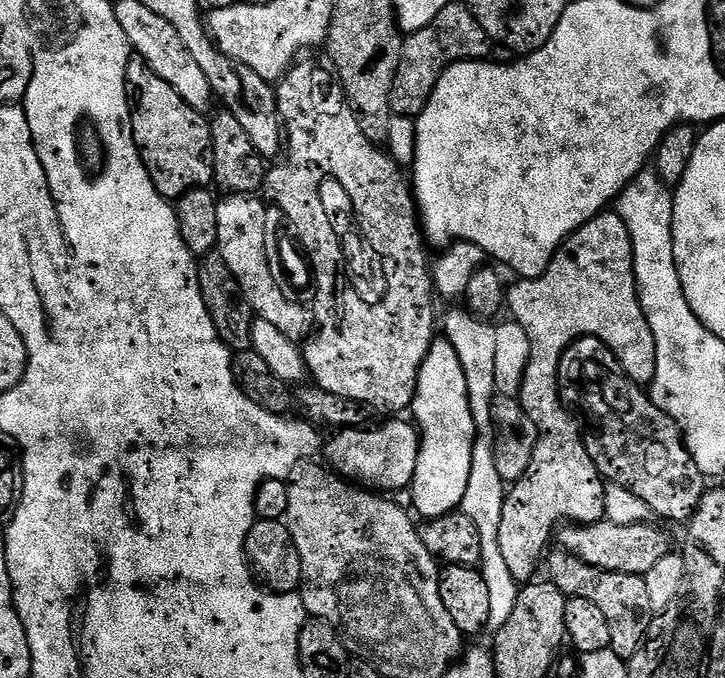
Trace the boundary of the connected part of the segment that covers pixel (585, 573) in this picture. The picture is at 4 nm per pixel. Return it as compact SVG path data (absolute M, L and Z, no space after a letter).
M563 550L555 551L549 551L546 556L546 561L548 560L547 579L554 586L558 586L558 590L562 590L564 596L590 598L594 606L599 606L603 616L606 617L606 622L610 622L612 652L621 656L625 662L631 660L633 654L644 645L644 638L648 635L648 626L654 615L650 606L650 598L646 594L646 582L643 576L607 572L582 562L582 558L574 554Z

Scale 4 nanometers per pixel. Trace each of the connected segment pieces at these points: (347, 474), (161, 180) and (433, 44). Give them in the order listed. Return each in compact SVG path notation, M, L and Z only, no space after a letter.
M392 418L389 424L380 424L377 428L373 426L361 426L358 428L345 428L337 431L332 441L327 441L326 452L328 448L327 463L343 479L349 482L355 482L368 490L375 490L380 494L396 494L399 488L407 489L414 478L414 470L418 466L418 454L420 453L420 437L417 429L411 423L403 424L400 418Z
M133 58L126 66L126 99L132 108L132 133L134 142L140 147L140 157L158 190L170 202L185 196L190 190L203 188L213 183L212 178L212 139L210 138L210 120L207 115L182 102L167 82L162 82L146 61Z
M450 2L430 26L422 26L422 30L409 32L404 36L404 49L398 62L398 70L394 74L394 86L390 90L390 106L398 116L420 115L426 106L430 94L436 85L436 79L460 60L488 60L493 41L478 26L478 18L468 9L467 3Z

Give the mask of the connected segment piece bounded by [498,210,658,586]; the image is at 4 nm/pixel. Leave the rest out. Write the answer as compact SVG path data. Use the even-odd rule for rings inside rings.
M615 211L601 212L572 233L561 244L550 266L541 276L533 280L520 278L515 282L517 284L513 288L511 285L507 289L506 308L507 311L512 311L509 312L511 319L520 324L522 330L526 330L526 338L530 338L530 360L524 371L522 386L518 390L518 399L520 405L526 410L530 422L534 422L538 439L534 458L530 462L530 470L521 480L507 489L502 506L502 522L498 530L498 547L502 549L502 559L506 562L510 574L514 574L517 585L523 586L535 577L532 575L536 572L536 559L540 555L540 559L545 555L549 547L548 539L551 536L553 539L557 525L561 522L593 524L605 519L605 481L590 458L585 441L582 439L581 429L569 419L564 405L558 399L560 355L579 336L597 336L605 348L609 348L615 354L617 362L622 366L629 380L641 386L648 386L651 385L656 373L658 354L654 346L654 334L650 330L650 322L646 322L646 314L638 298L630 230L626 230L626 222L622 222L622 218L617 216Z

